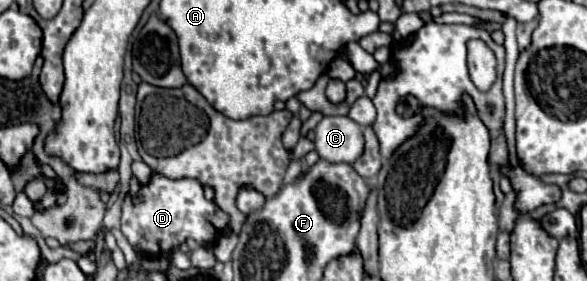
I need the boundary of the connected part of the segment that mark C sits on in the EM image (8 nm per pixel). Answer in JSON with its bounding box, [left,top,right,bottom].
[315,116,363,164]

